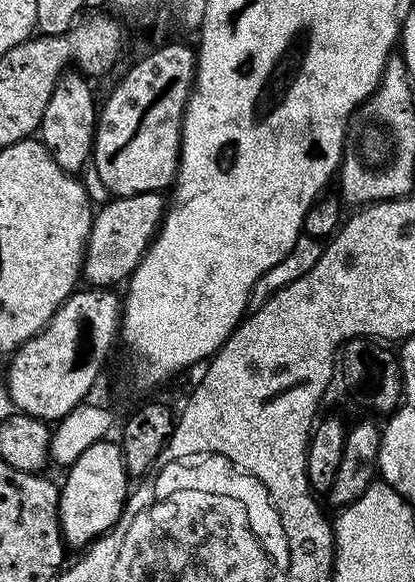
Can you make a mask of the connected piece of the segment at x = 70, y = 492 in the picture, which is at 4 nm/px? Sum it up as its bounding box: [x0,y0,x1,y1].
[59,440,131,547]

